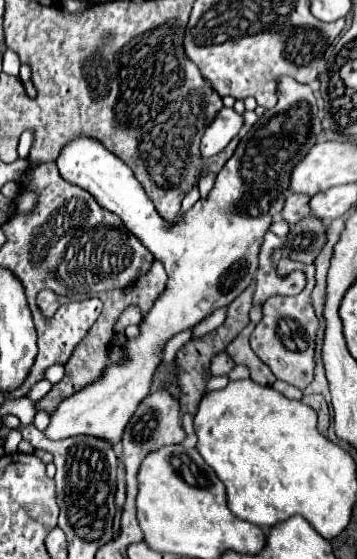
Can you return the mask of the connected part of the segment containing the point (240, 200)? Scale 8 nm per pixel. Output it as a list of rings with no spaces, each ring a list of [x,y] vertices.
[[[279,77],[277,97],[279,97],[277,105],[265,111],[259,117],[259,121],[251,127],[251,131],[239,141],[233,157],[217,173],[215,187],[211,189],[211,193],[205,199],[199,199],[187,213],[179,213],[173,223],[163,221],[163,217],[159,217],[159,211],[155,209],[153,201],[147,197],[143,185],[139,185],[139,181],[133,177],[129,165],[123,163],[119,157],[115,157],[103,143],[87,135],[75,135],[71,141],[67,141],[67,145],[63,145],[63,151],[57,159],[57,167],[59,173],[65,177],[65,181],[83,187],[97,199],[101,207],[119,215],[125,227],[153,253],[157,261],[165,265],[169,279],[161,297],[157,297],[153,307],[147,311],[147,315],[143,315],[139,323],[139,335],[123,343],[121,361],[109,363],[99,379],[95,379],[91,385],[83,387],[81,391],[63,399],[57,405],[57,409],[51,413],[49,427],[43,431],[49,439],[59,441],[73,435],[95,435],[111,441],[113,445],[119,443],[129,417],[133,415],[139,401],[151,389],[153,373],[163,361],[163,351],[167,341],[179,331],[191,329],[195,323],[211,315],[215,309],[227,307],[243,289],[249,287],[251,279],[257,273],[257,265],[259,265],[257,255],[263,235],[269,229],[273,215],[277,215],[283,209],[283,199],[289,193],[287,181],[291,177],[291,169],[303,159],[303,155],[307,155],[307,151],[315,145],[317,135],[321,133],[321,121],[317,117],[317,101],[309,85],[303,85],[293,77]]]

